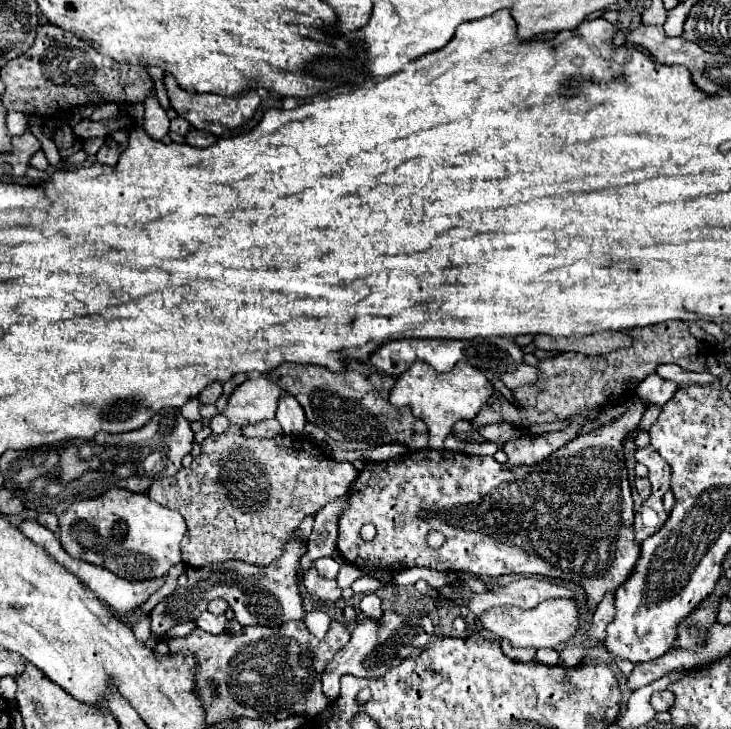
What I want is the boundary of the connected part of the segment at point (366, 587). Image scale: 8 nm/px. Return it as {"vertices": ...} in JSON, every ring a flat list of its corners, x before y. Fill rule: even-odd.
{"vertices":[[366,575,357,579,351,586,355,594,376,592,383,587,384,586,380,581]]}

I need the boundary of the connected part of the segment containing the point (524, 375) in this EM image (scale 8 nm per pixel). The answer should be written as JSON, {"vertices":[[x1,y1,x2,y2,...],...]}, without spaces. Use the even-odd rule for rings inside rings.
{"vertices":[[522,363,522,365,516,367,516,371,512,371,512,373,502,373,500,379,502,379,502,383,504,383,508,389,518,389,518,387,524,387,524,385,534,383,534,381,536,381,536,375,538,375,536,367,530,367,530,365,526,365,526,363]]}

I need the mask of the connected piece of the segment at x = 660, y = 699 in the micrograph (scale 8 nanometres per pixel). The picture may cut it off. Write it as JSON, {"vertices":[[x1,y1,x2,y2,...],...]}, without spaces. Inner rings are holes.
{"vertices":[[658,691,658,693,652,693,652,697,650,697,650,703,656,711,668,711,672,701,674,701,674,697,670,691]]}

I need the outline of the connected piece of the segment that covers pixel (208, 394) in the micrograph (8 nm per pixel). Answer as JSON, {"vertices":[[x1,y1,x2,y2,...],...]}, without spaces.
{"vertices":[[212,383,212,385,208,385,206,389,204,389,204,393,200,393,200,401,202,403,214,403,218,397,222,395,222,385,220,383]]}

